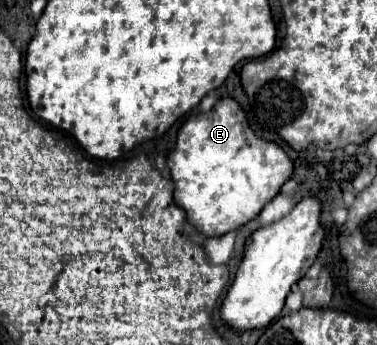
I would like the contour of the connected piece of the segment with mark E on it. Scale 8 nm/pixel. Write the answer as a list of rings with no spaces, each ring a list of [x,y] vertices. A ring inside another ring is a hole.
[[[222,98],[212,110],[194,114],[180,126],[176,148],[168,158],[168,168],[174,180],[176,204],[186,210],[188,220],[206,236],[222,236],[250,222],[280,192],[282,184],[294,172],[292,160],[276,142],[256,136],[244,108],[234,98]]]

